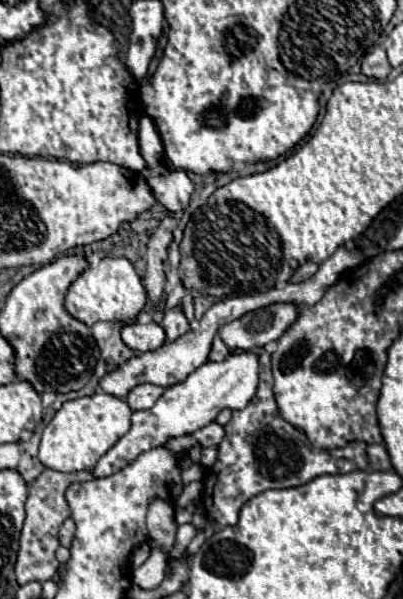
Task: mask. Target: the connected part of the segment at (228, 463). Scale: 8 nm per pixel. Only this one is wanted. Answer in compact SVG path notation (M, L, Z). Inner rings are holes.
M252 348L246 352L256 354L260 362L258 392L244 410L232 412L232 420L224 426L226 436L218 446L218 460L204 472L202 480L204 512L206 516L214 518L220 526L234 526L238 522L238 512L244 506L244 502L268 488L302 486L304 482L310 482L316 476L336 474L338 468L334 458L346 458L354 462L360 470L368 468L368 454L364 442L350 442L348 446L328 454L326 450L314 450L300 430L288 426L280 418L272 390L274 382L270 372L270 354L264 348Z

